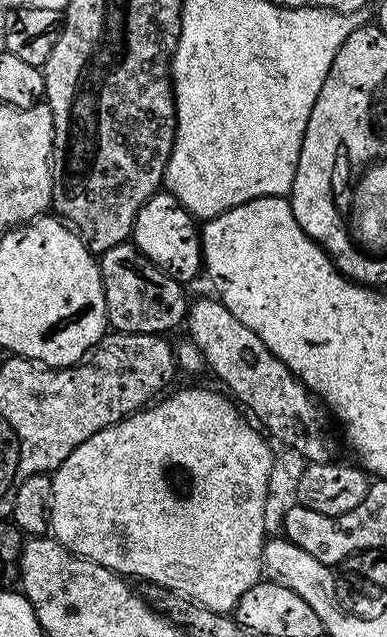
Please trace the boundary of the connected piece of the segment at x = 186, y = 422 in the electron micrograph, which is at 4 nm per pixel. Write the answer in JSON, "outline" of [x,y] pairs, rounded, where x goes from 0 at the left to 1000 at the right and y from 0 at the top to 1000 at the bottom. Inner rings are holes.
{"outline":[[[475,608],[465,614],[447,614],[390,631],[367,644],[346,647],[326,658],[315,658],[307,664],[292,664],[279,673],[258,673],[248,686],[227,686],[217,699],[196,703],[150,732],[147,739],[134,746],[129,832],[137,845],[209,878],[235,878],[240,884],[282,890],[318,906],[349,903],[357,909],[377,909],[367,912],[380,917],[426,922],[432,928],[455,928],[463,934],[478,934],[499,947],[514,947],[519,953],[535,953],[543,959],[594,962],[612,953],[620,937],[630,937],[630,931],[641,931],[641,925],[651,925],[651,918],[672,914],[682,903],[677,862],[687,857],[693,845],[682,821],[685,782],[693,780],[693,755],[703,744],[711,710],[698,708],[695,699],[700,697],[690,684],[664,669],[643,670],[625,659],[628,647],[592,619],[571,612],[540,614],[532,608]],[[447,733],[460,739],[473,739],[491,750],[491,772],[473,783],[457,783],[450,779],[450,771],[439,766],[437,755],[429,754],[429,739],[444,738]]]}

